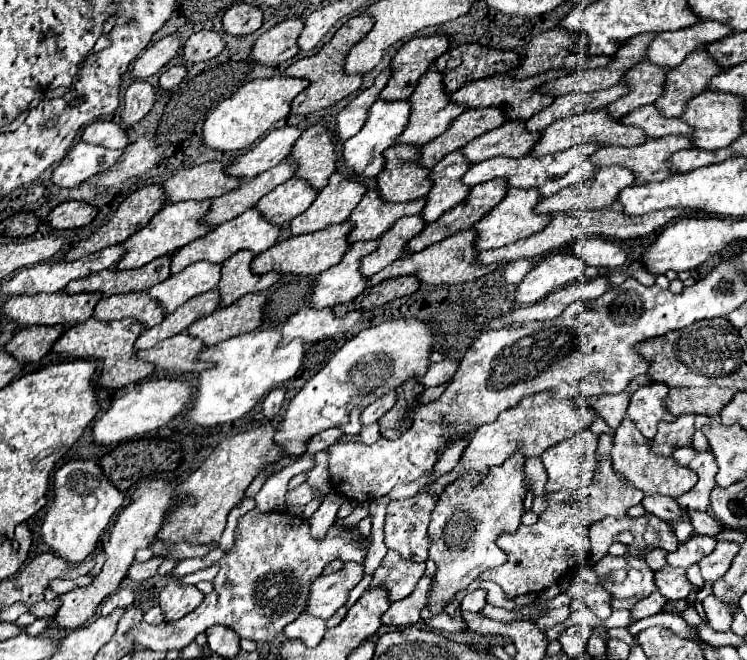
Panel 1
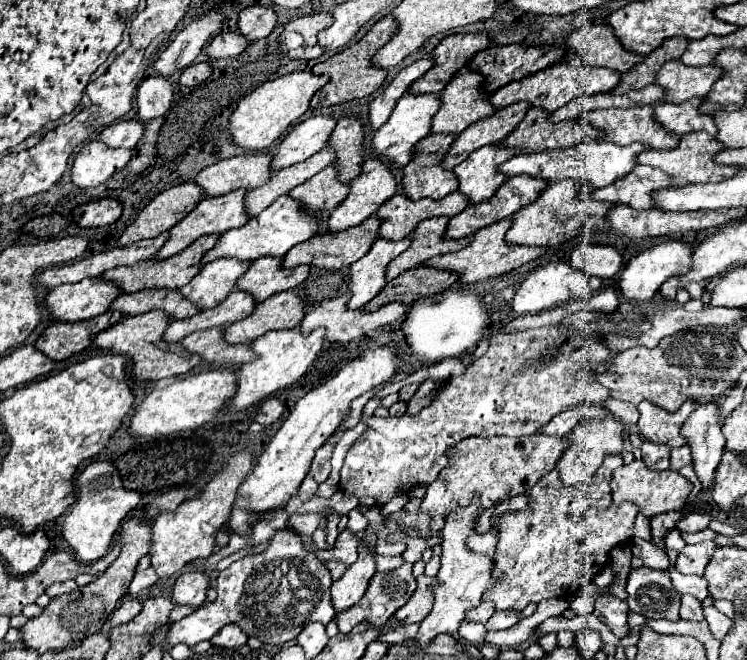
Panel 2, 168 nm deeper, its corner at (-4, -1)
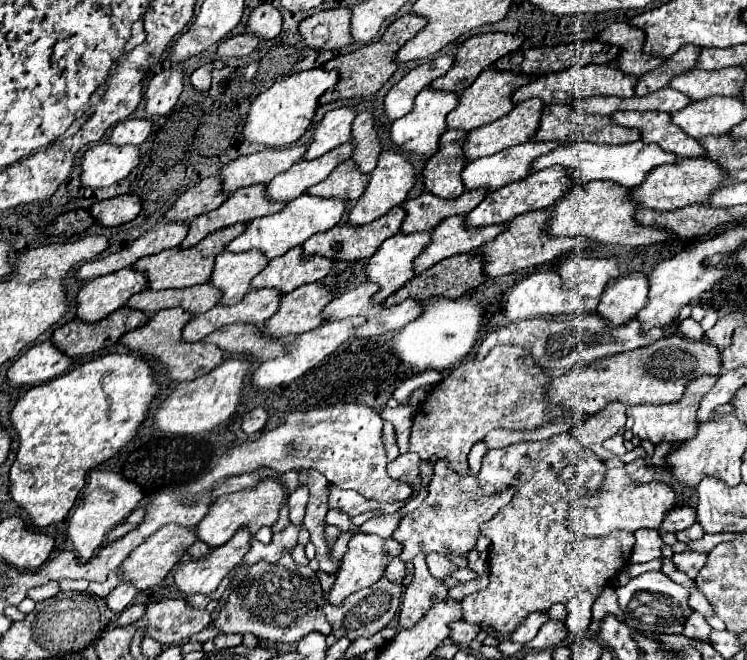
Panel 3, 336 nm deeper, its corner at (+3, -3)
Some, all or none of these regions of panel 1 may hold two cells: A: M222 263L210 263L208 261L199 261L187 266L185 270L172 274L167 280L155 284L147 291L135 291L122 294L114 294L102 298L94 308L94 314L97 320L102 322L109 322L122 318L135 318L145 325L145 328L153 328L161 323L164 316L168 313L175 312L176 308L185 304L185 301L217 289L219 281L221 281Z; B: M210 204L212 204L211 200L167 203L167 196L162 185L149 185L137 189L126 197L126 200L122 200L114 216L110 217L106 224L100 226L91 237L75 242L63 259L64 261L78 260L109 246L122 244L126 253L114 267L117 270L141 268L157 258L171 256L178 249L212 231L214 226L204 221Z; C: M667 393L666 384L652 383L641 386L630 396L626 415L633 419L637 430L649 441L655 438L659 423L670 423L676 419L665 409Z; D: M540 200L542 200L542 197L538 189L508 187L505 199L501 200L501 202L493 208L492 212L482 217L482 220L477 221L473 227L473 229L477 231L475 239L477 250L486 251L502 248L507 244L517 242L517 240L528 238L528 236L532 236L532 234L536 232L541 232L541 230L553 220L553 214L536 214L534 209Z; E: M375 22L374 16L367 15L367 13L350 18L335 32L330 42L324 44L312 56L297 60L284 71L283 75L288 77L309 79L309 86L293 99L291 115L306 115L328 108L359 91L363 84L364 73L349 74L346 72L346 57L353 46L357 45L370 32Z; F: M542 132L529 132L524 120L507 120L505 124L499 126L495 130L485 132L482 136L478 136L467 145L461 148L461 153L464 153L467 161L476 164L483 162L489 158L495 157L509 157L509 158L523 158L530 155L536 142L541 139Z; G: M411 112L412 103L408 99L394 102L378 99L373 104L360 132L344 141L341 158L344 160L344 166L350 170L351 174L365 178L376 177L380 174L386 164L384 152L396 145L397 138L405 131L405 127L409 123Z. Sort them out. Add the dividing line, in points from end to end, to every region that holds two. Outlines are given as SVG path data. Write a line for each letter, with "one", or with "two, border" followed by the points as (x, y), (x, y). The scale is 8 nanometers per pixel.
A: two, border (147, 291), (158, 302), (168, 312)
B: two, border (166, 202), (143, 227), (121, 243)
C: one
D: one
E: one
F: one
G: one

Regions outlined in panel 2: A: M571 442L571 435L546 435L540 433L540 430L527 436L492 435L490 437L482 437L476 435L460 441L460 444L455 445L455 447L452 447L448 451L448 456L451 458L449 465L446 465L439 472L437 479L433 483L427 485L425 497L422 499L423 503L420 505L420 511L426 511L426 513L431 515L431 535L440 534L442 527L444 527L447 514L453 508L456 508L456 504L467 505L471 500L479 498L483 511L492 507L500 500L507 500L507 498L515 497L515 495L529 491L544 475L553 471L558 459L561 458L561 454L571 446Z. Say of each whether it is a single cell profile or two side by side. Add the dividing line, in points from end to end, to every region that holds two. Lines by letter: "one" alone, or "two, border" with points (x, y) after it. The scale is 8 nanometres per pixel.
A: one

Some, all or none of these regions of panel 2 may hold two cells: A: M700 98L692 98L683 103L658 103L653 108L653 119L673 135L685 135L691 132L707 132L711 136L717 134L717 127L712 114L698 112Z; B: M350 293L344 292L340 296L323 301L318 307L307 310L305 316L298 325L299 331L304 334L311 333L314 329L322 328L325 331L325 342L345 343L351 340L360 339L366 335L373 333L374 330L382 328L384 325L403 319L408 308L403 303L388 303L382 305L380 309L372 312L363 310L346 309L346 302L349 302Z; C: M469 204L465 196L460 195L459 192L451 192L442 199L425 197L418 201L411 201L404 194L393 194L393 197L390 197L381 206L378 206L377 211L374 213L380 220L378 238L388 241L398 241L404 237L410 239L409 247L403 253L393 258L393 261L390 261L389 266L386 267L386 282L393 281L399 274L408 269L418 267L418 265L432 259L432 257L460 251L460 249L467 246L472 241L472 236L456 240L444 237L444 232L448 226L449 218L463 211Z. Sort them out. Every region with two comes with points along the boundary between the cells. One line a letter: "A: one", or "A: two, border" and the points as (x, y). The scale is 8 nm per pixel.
A: one
B: one
C: two, border (449, 217), (439, 215), (423, 219), (408, 236)

